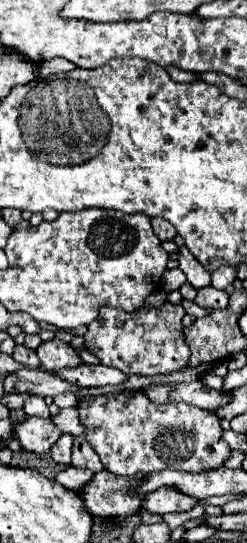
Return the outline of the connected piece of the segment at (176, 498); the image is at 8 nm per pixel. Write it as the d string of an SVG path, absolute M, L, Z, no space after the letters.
M162 486L160 490L152 492L144 500L144 510L152 514L168 514L168 512L188 512L196 506L196 498L182 494L178 488Z

